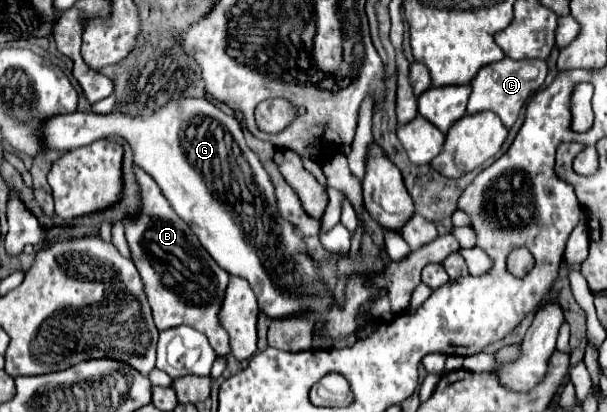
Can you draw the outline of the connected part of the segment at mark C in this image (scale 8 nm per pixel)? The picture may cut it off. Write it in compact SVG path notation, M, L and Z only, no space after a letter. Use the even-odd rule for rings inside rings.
M502 59L496 63L484 65L472 81L472 95L468 101L468 113L472 115L472 113L480 113L480 111L492 111L510 129L516 123L520 109L544 83L546 73L548 73L548 67L546 67L546 61L542 61L542 59L526 59L526 61Z

